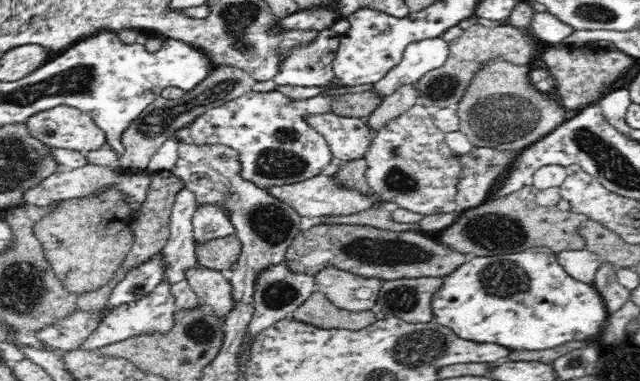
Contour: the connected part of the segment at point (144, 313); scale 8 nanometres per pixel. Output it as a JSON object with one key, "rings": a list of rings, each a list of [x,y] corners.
{"rings":[[[162,280],[146,297],[130,303],[117,305],[114,309],[106,308],[101,313],[101,321],[98,327],[86,337],[82,348],[88,350],[99,349],[134,337],[134,335],[150,335],[150,333],[166,333],[174,327],[174,313],[178,307],[174,303],[174,295],[170,282]]]}

